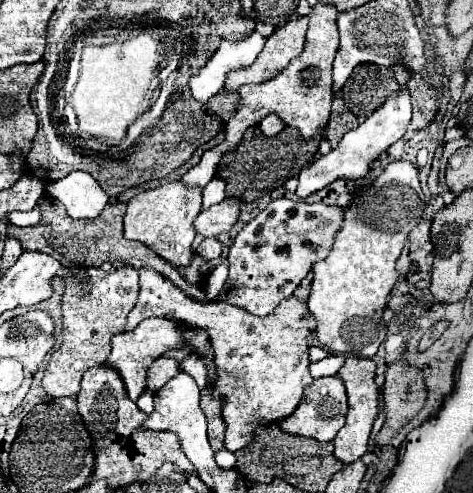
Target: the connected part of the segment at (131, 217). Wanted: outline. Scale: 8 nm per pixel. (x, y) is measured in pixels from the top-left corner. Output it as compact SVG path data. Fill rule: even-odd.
M184 182L164 184L156 190L142 192L128 202L128 210L124 216L124 236L128 240L142 242L174 268L188 266L192 258L192 242L196 236L194 218L200 214L200 210L202 210L202 188L186 186Z

